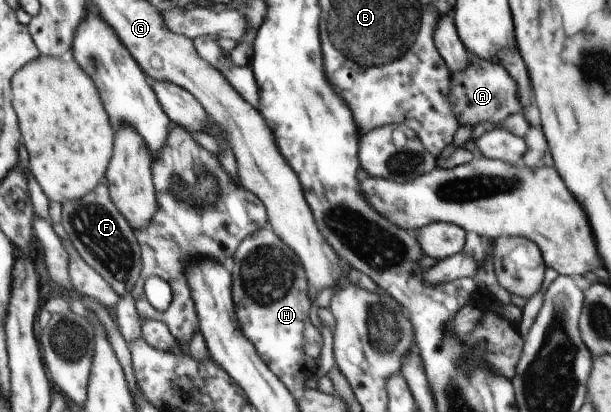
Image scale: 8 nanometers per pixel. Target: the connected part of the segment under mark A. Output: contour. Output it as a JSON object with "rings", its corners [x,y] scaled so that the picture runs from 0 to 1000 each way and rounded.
{"rings":[[[768,133],[766,153],[756,172],[736,177],[736,218],[732,243],[743,282],[755,306],[776,308],[784,299],[817,301],[835,277],[853,272],[854,257],[846,243],[846,204],[838,184],[810,148],[791,146]]]}

